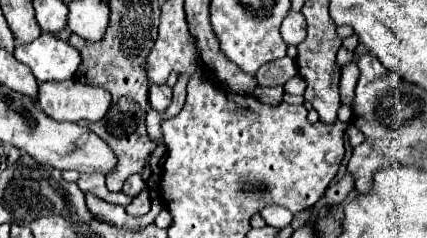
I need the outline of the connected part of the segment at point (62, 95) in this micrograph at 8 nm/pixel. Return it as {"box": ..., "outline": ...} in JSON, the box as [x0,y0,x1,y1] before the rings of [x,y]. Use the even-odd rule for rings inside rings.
{"box":[37,80,111,122],"outline":[[[77,80],[39,84],[37,102],[41,110],[59,122],[79,122],[81,118],[97,122],[109,110],[111,94],[99,86]]]}

